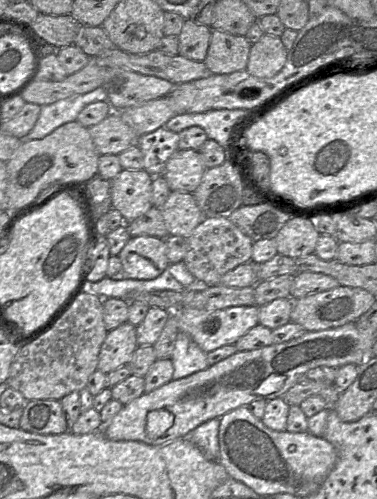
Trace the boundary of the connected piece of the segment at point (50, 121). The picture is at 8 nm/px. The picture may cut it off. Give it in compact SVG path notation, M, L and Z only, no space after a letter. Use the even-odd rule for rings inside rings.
M103 87L41 106L40 115L34 128L26 136L20 138L21 143L42 139L58 127L76 121L79 113L87 105L98 101L108 101Z

